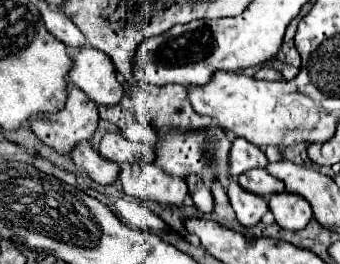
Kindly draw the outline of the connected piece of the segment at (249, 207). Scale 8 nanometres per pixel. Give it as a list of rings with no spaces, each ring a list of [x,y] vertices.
[[[230,181],[228,197],[230,197],[230,203],[236,211],[240,225],[244,225],[244,227],[256,225],[264,217],[264,213],[268,211],[268,203],[262,197],[242,191],[242,187],[236,181]]]

